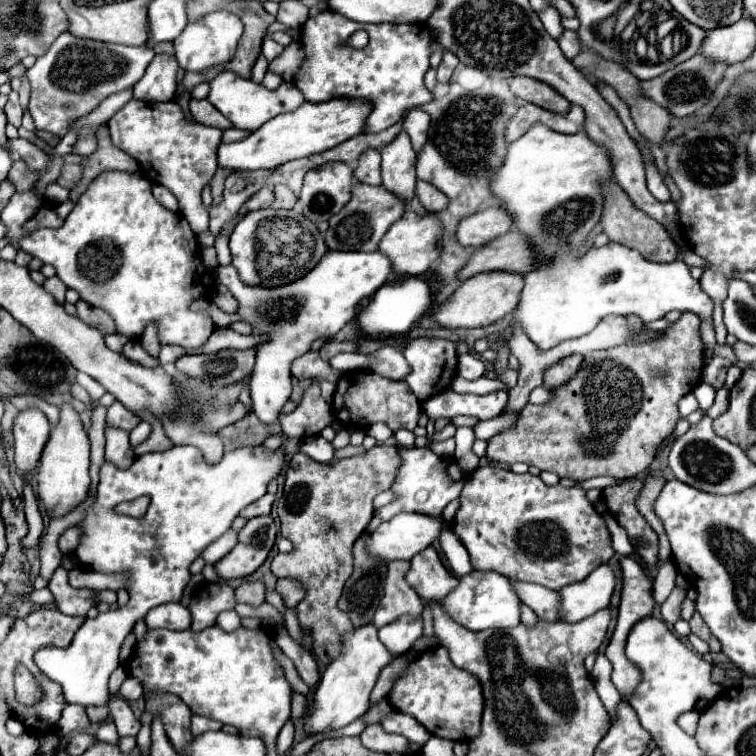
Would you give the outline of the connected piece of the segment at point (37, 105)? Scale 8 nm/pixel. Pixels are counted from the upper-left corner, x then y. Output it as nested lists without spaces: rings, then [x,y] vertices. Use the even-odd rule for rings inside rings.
[[[68,32],[60,34],[50,50],[40,56],[36,64],[26,72],[32,86],[28,108],[36,128],[62,138],[74,120],[90,114],[104,98],[132,88],[142,78],[150,60],[152,48],[148,48],[146,44],[120,46],[74,38]]]

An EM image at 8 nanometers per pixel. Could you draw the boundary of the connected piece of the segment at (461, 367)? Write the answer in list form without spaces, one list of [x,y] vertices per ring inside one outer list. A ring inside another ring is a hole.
[[[466,352],[466,354],[460,354],[458,358],[458,374],[466,380],[476,380],[480,376],[484,376],[484,362],[472,354],[472,352]]]

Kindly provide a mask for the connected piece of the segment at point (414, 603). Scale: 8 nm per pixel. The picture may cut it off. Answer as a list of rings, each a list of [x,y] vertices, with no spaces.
[[[392,562],[388,566],[388,574],[384,580],[384,596],[372,618],[372,624],[376,628],[390,624],[402,614],[422,614],[424,602],[404,580],[404,572],[408,570],[408,566],[410,562]]]

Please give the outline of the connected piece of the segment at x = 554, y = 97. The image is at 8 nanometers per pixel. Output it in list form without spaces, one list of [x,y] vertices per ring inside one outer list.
[[[512,78],[510,90],[518,98],[522,98],[530,104],[536,104],[544,110],[558,112],[558,114],[566,114],[570,110],[570,102],[566,102],[566,98],[562,98],[560,94],[550,90],[550,86],[546,86],[544,82],[538,82],[532,78]]]

